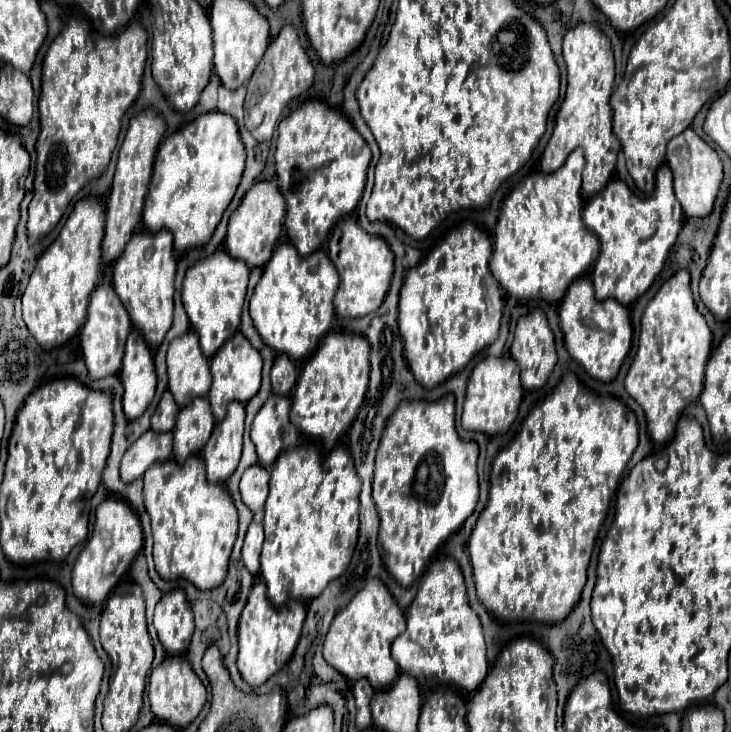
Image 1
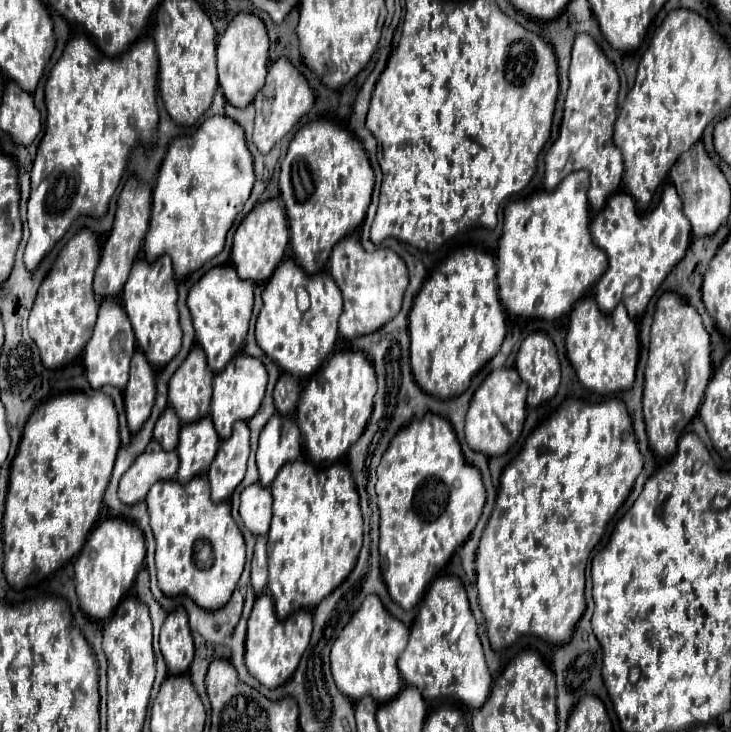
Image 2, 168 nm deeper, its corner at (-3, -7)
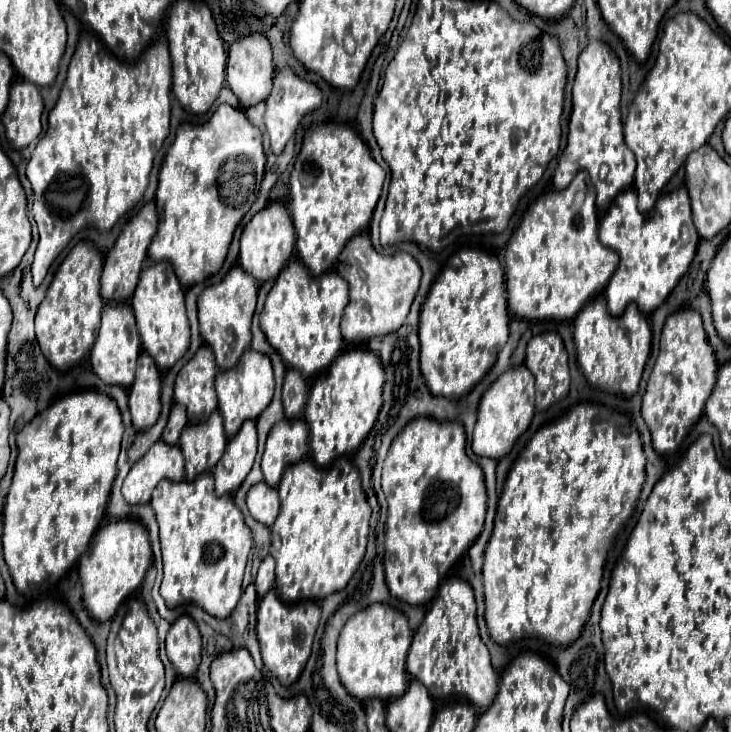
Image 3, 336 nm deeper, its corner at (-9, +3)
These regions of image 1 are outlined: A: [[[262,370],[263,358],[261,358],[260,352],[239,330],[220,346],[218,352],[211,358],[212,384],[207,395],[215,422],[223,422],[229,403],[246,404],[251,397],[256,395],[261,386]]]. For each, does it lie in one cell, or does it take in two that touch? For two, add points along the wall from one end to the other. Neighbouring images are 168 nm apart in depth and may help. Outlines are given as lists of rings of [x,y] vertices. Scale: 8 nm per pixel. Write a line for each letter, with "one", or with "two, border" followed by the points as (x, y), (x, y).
A: one

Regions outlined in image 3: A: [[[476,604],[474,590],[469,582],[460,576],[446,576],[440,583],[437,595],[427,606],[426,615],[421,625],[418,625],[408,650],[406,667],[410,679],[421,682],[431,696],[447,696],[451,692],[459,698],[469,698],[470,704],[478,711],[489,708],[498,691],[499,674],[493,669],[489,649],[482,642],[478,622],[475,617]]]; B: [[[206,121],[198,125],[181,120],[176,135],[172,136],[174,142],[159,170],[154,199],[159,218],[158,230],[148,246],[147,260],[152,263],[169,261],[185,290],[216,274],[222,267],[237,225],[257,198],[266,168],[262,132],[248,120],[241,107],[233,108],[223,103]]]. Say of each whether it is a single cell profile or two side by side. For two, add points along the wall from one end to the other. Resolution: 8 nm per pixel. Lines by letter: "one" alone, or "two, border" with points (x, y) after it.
A: one
B: one

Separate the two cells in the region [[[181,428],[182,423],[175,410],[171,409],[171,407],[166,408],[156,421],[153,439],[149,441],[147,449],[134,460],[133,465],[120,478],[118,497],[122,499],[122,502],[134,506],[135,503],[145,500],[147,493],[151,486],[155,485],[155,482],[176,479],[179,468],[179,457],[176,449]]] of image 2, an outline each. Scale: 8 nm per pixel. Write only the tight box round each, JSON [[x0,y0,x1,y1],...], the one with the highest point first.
[[153,407,182,451],[118,439,179,506]]

